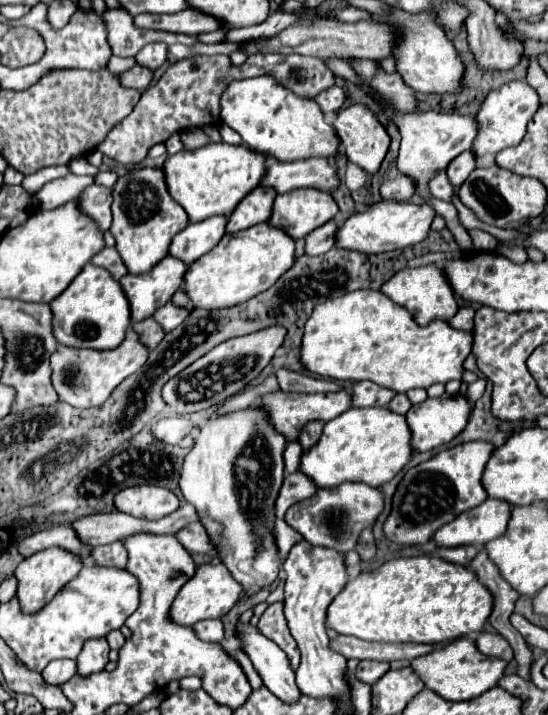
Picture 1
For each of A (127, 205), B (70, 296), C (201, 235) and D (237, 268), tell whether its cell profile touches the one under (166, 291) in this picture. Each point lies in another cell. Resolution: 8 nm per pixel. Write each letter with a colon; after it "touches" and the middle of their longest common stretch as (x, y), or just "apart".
A: touches (149, 269)
B: touches (127, 300)
C: touches (179, 258)
D: touches (183, 275)

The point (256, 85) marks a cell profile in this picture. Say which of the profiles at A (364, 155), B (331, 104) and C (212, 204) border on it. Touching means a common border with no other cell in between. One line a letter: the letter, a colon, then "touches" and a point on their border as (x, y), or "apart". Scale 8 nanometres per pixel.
A: touches (336, 133)
B: touches (319, 107)
C: touches (255, 151)

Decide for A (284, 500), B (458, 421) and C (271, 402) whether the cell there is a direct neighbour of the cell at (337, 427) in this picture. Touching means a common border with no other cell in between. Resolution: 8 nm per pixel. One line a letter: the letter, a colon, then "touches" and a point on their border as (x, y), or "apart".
A: touches (309, 477)
B: touches (410, 433)
C: touches (337, 415)

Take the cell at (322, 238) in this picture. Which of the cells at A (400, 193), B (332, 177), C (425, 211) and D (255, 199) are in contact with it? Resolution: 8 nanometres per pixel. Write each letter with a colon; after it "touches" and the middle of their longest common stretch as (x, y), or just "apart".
A: apart
B: apart
C: touches (336, 235)
D: apart

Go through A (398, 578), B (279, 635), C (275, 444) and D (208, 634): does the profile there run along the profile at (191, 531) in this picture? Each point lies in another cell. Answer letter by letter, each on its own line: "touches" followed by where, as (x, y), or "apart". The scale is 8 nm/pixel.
A: apart
B: apart
C: touches (206, 534)
D: apart

